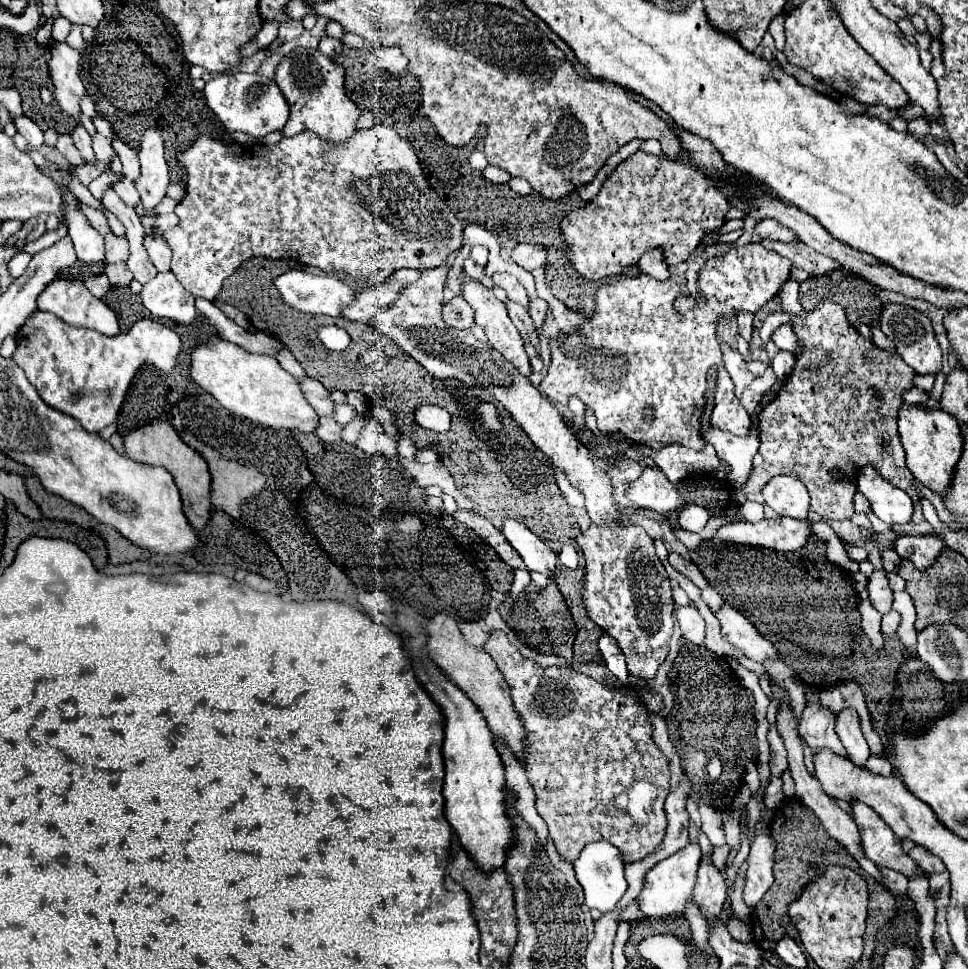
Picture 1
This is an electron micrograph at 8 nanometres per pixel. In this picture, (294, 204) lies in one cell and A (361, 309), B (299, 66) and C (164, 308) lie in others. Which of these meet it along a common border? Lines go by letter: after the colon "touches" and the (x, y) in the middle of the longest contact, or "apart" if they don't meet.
A: touches (379, 285)
B: touches (322, 138)
C: touches (182, 284)

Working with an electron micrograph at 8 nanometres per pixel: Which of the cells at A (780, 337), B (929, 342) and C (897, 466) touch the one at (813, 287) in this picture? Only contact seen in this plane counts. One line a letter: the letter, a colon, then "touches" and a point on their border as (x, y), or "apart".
A: apart
B: touches (880, 314)
C: touches (842, 309)

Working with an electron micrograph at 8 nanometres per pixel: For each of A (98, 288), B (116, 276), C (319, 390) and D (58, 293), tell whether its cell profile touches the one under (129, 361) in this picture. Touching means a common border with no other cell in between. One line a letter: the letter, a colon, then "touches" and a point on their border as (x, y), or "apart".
A: apart
B: apart
C: apart
D: touches (79, 327)

